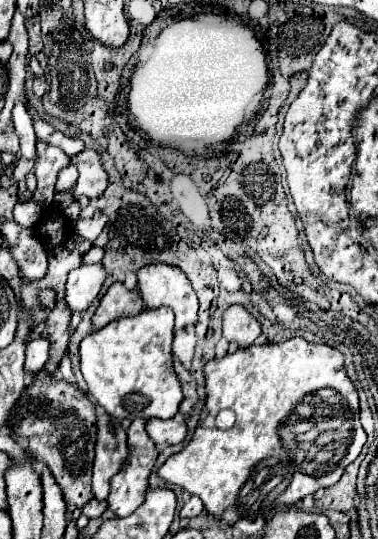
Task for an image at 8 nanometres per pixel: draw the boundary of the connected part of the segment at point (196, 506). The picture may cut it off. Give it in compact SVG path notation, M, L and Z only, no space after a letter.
M192 495L192 497L182 505L182 509L180 509L180 517L196 517L196 515L200 515L202 509L204 509L204 505L202 505L200 497Z

